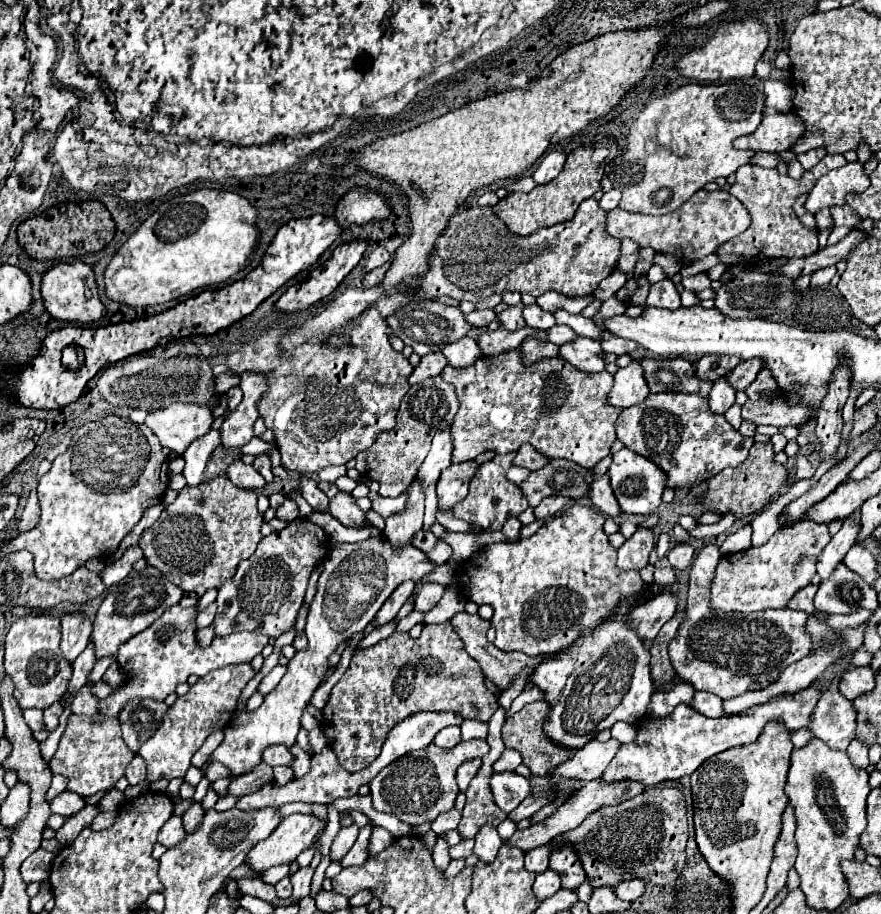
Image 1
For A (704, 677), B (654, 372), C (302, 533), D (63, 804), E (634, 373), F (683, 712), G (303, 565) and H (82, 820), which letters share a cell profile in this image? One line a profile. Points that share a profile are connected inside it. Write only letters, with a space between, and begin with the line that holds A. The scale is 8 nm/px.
A
B
C G
D
E
F
H

